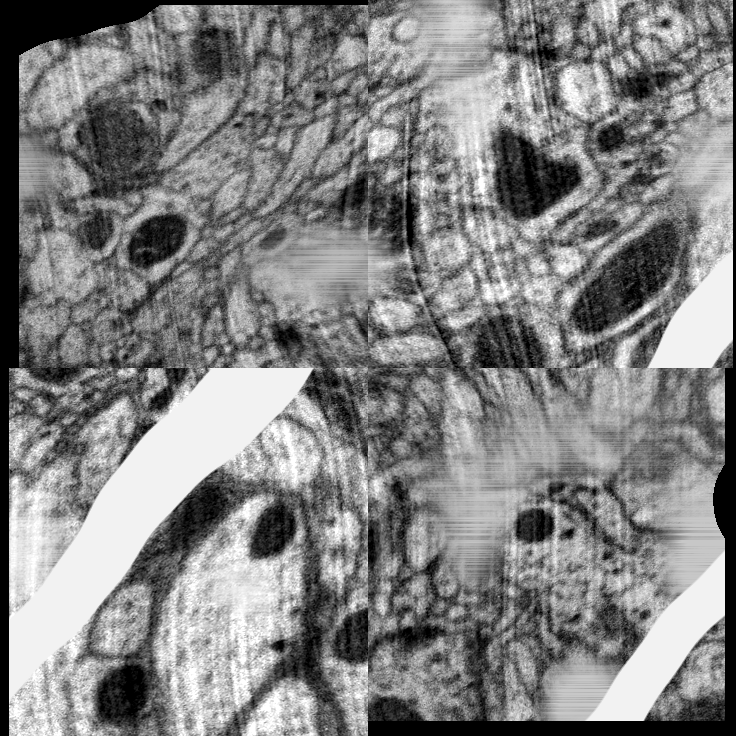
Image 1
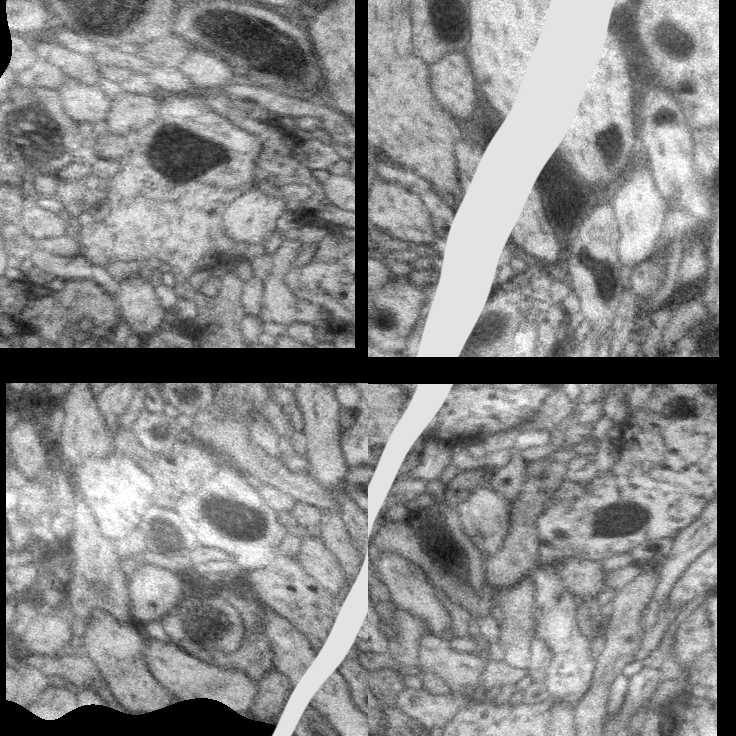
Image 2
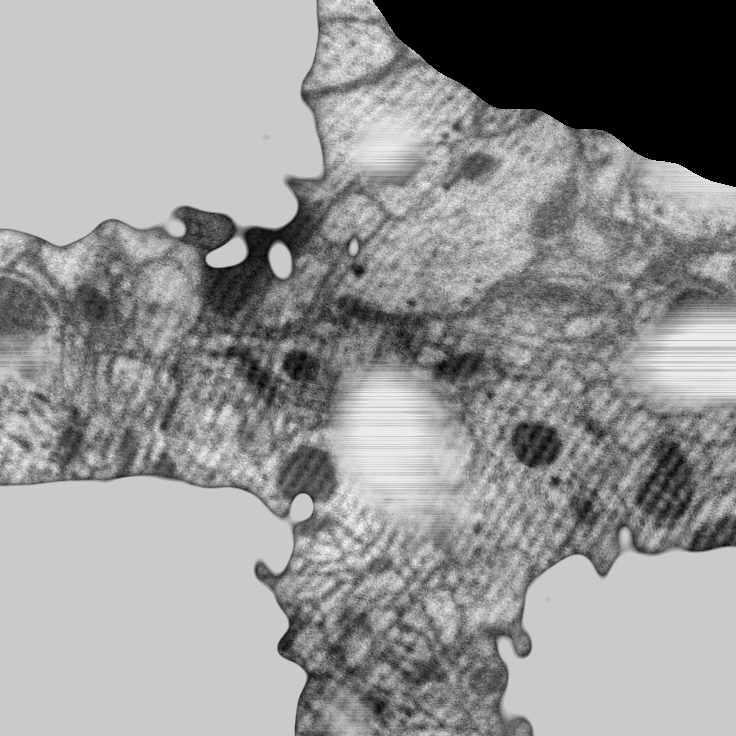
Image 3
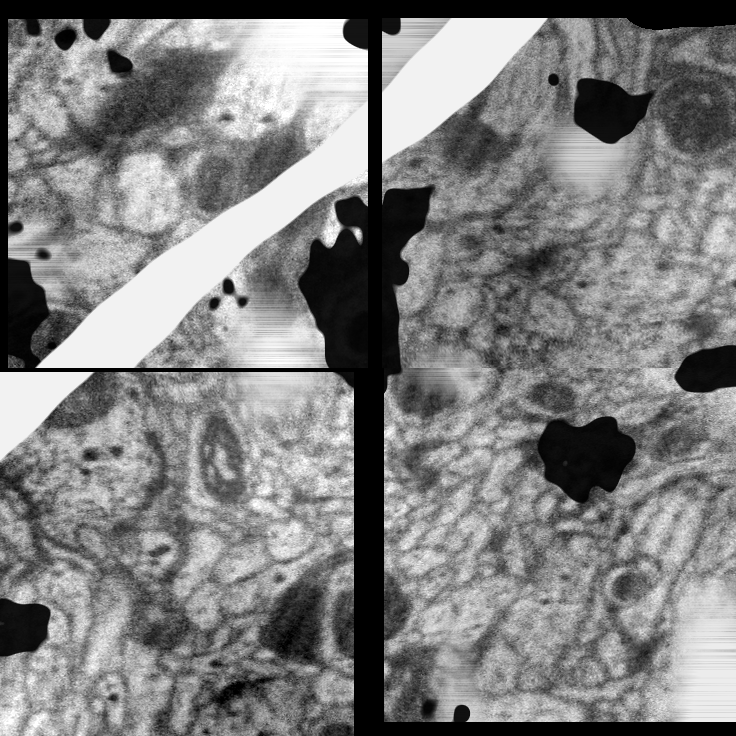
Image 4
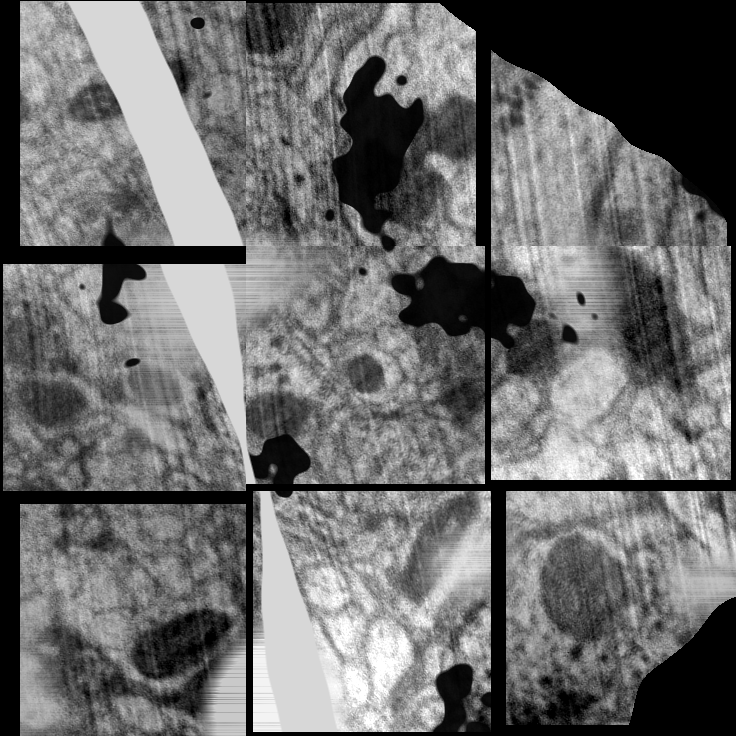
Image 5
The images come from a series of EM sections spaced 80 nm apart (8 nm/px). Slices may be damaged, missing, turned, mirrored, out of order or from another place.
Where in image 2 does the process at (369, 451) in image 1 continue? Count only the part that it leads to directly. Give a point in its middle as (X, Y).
(407, 589)

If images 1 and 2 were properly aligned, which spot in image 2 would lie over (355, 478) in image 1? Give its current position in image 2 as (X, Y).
(688, 181)

